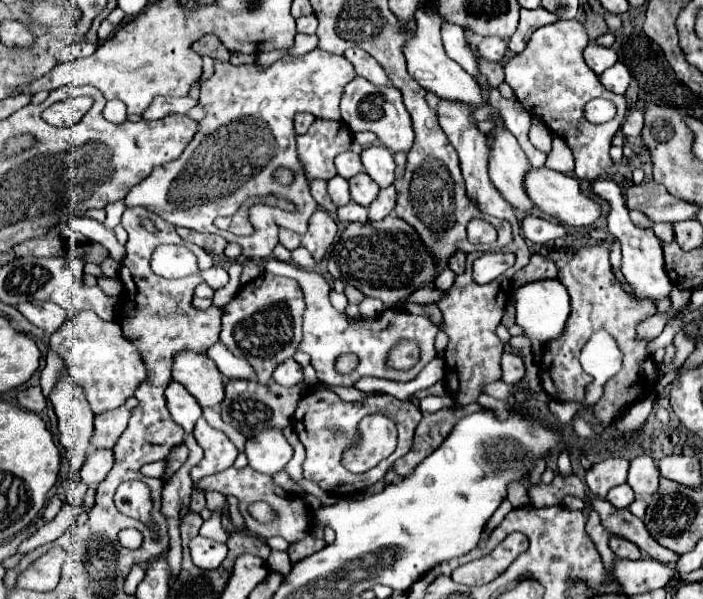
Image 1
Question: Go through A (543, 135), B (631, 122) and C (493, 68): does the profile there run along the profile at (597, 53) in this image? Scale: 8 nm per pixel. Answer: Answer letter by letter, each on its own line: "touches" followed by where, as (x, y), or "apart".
A: apart
B: apart
C: apart

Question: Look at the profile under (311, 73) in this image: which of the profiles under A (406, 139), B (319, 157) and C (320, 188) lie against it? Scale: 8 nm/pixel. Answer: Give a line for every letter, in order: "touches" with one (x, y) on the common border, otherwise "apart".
A: touches (341, 96)
B: touches (299, 161)
C: touches (313, 197)

